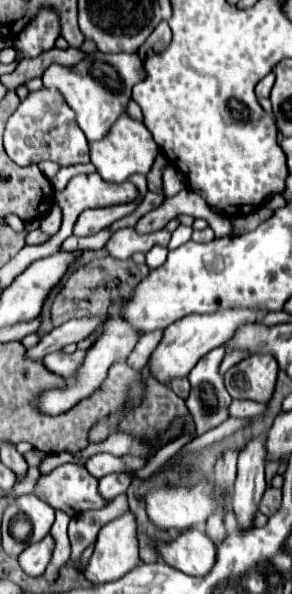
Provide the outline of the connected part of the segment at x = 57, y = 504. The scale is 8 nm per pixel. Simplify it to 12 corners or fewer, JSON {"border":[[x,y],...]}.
{"border":[[79,463],[41,475],[35,495],[71,517],[107,505]]}

